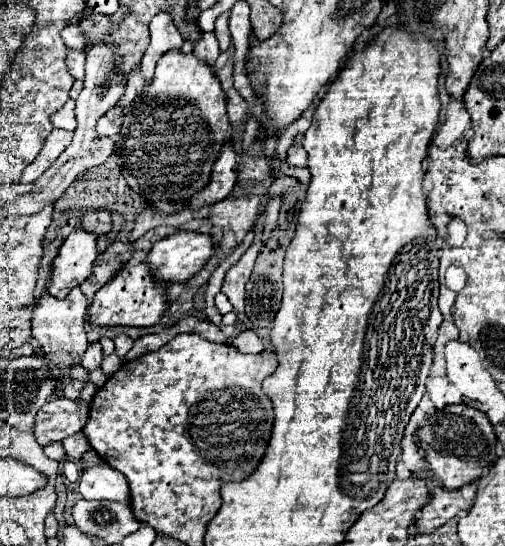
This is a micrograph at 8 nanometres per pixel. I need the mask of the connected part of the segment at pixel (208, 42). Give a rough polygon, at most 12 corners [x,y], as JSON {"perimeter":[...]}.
{"perimeter":[[205,32],[193,54],[207,64],[215,64],[219,44],[213,32]]}

